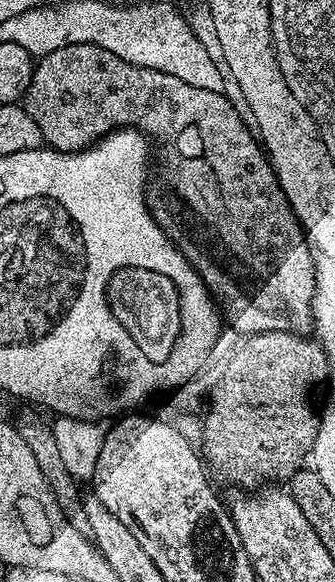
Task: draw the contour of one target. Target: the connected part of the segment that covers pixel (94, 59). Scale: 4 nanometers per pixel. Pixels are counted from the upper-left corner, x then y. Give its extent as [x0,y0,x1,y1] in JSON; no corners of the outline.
[22,44,318,336]

